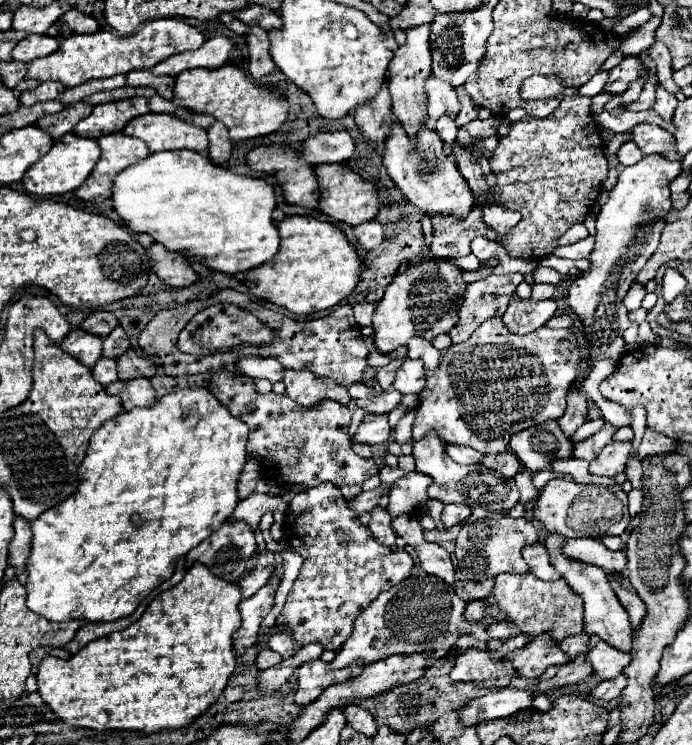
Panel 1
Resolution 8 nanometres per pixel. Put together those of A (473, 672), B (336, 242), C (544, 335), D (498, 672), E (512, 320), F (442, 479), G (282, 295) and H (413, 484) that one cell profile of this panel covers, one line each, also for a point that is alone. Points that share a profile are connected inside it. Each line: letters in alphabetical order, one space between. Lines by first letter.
A D
B G
C
E
F
H

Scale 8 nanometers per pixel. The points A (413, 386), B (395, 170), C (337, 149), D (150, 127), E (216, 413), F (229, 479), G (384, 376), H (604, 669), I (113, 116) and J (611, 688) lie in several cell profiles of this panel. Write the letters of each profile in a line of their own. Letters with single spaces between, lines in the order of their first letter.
A
B
C
D
E F
G
H
I
J

